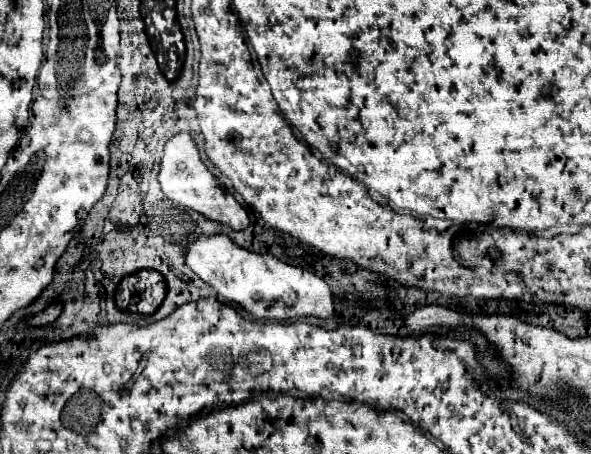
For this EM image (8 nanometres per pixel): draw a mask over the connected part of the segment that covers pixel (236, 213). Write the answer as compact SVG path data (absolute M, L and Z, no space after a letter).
M186 132L174 136L166 144L158 180L160 180L162 192L166 194L166 198L170 198L172 202L178 202L180 206L186 206L186 208L192 208L192 210L204 214L208 220L228 224L232 230L244 230L250 224L246 210L218 184L216 176L204 166L194 140Z

